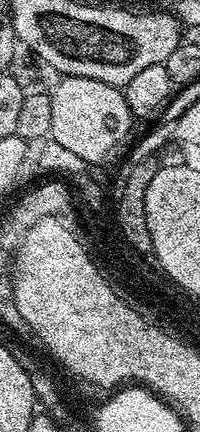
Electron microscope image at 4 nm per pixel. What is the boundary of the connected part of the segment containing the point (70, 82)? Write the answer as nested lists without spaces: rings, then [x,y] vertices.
[[[63,76],[58,80],[55,90],[50,91],[53,110],[50,141],[62,144],[68,152],[81,156],[84,164],[101,161],[133,125],[122,89],[92,78]]]

